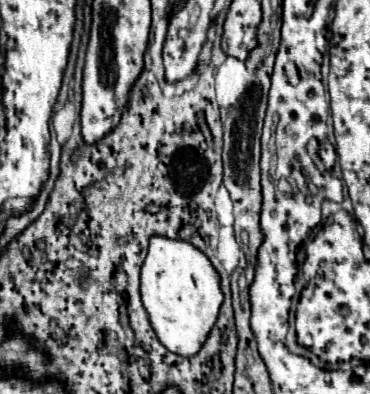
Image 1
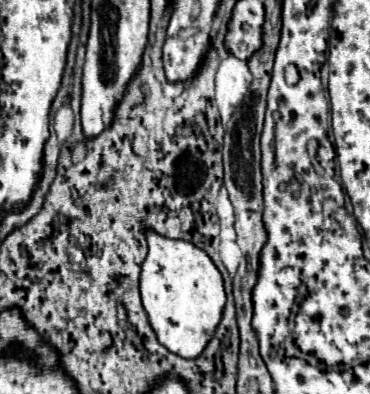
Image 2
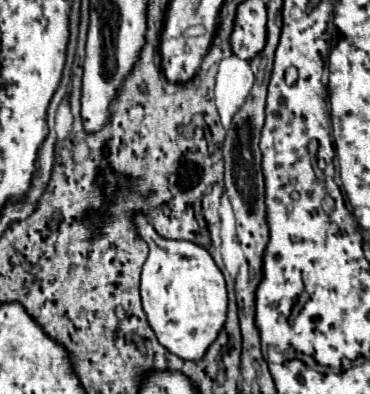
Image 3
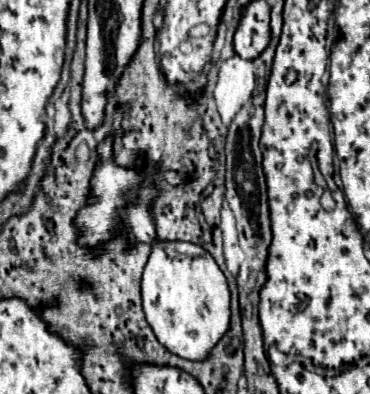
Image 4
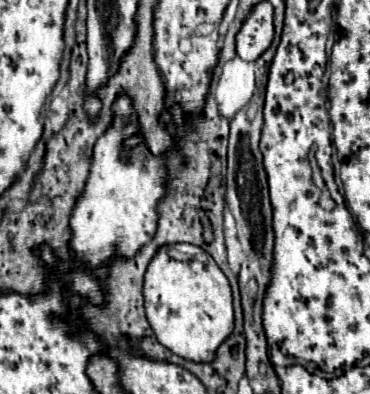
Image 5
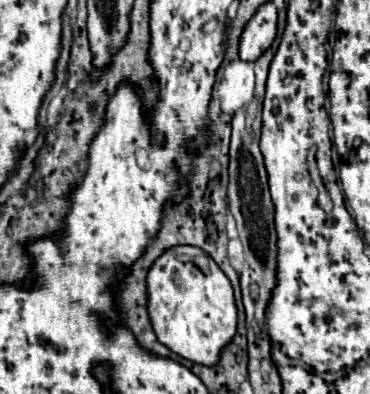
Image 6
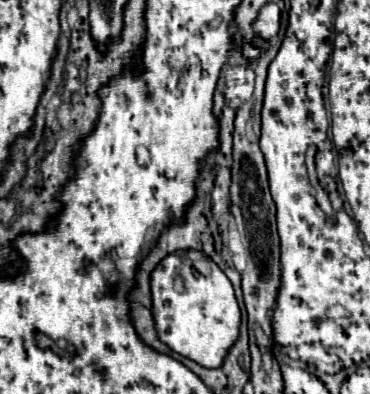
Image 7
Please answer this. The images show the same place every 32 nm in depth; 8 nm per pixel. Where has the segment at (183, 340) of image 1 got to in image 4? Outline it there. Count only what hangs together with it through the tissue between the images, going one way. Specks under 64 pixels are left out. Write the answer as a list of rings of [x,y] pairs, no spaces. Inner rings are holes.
[[[152,242],[152,254],[142,276],[142,300],[158,342],[186,360],[206,360],[230,330],[230,288],[214,258],[190,242]]]

